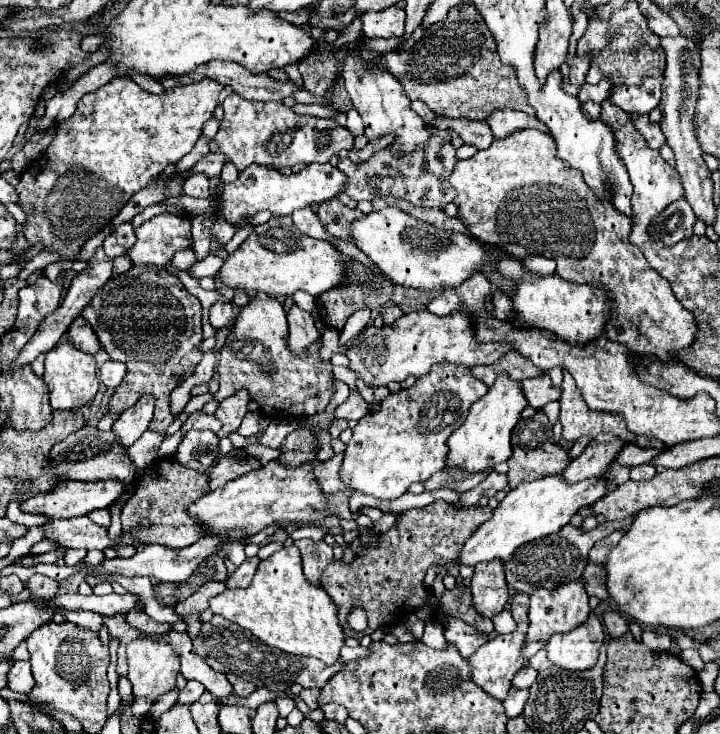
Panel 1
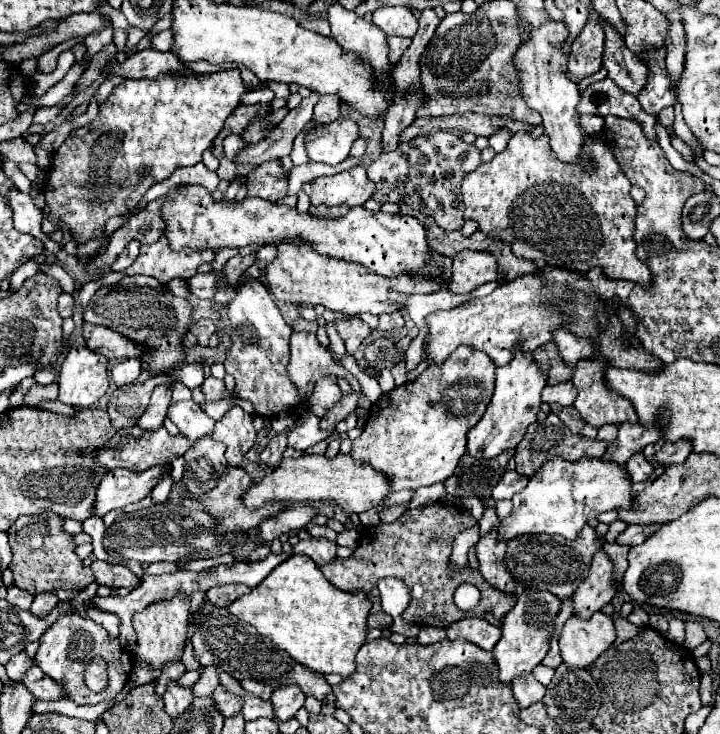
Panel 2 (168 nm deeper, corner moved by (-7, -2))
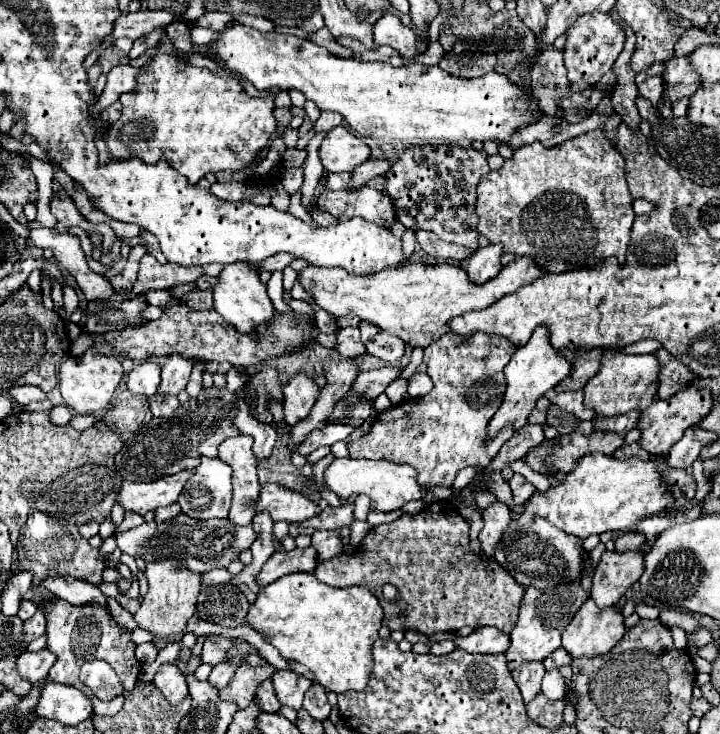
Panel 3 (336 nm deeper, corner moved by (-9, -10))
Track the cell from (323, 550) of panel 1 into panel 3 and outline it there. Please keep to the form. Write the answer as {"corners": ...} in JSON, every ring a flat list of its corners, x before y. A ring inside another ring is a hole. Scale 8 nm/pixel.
{"corners":[[314,531,312,545,318,551,318,559,332,559,334,553,342,553,342,541,340,531]]}

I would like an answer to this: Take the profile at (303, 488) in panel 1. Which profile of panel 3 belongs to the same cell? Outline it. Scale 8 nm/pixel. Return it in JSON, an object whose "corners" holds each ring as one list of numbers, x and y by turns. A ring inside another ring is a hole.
{"corners":[[334,459,334,463,326,469,326,485,338,495,338,497,350,497,352,493,368,495,374,503,376,509,380,511,394,511,400,509,408,501,418,501,428,495,428,491,434,495,434,499,448,499,454,491,452,487,420,487,416,481,418,473,414,467,408,465,396,465,390,461,368,461,368,459]]}

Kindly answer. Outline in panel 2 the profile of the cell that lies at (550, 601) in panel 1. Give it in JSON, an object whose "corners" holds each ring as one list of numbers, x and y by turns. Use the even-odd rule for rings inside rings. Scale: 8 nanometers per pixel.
{"corners":[[600,549,596,553,596,559,592,559,592,571,572,595,574,615,580,619,590,619,592,613,600,611,606,603,610,603,614,595,616,587,612,587,612,565]]}

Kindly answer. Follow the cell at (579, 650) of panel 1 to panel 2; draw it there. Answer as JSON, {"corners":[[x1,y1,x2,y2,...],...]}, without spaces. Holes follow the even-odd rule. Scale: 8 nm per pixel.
{"corners":[[598,611,588,621,574,615,566,621,560,633,560,651,568,667,588,669,616,639,612,619]]}

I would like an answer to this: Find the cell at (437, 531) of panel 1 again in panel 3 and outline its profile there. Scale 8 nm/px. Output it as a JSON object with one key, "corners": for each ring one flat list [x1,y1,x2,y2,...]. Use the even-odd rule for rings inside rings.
{"corners":[[434,501,426,505,422,511,414,515,402,515,398,521,382,523,378,527,372,527,368,535,358,545,356,553,350,557,336,555,324,563,320,563,314,571,316,579,330,585,330,587,352,587,352,585,366,585,370,591,380,599,380,605,384,607,384,623,390,629,416,629,430,637,438,631,458,631,464,625,470,625,474,629,484,625,494,625,504,633,510,633,516,625,518,611,520,611,520,599,524,595,524,587,516,583,516,579,508,571,486,571,486,557,474,555,470,549,468,539,468,523,460,517,460,513,454,507,442,507,440,501],[386,583,392,583,398,589,398,599,390,603,382,595,382,587],[396,607,404,609,404,617,396,615]]}

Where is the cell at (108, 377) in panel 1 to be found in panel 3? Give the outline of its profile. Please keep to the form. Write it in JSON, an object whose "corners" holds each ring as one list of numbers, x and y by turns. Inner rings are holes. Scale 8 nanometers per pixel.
{"corners":[[152,361,140,363,128,373,126,387,136,395,152,397,158,391,158,385,160,385,160,365,158,363,152,363]]}

